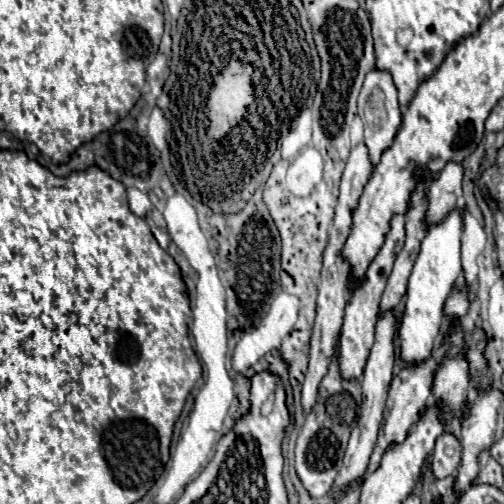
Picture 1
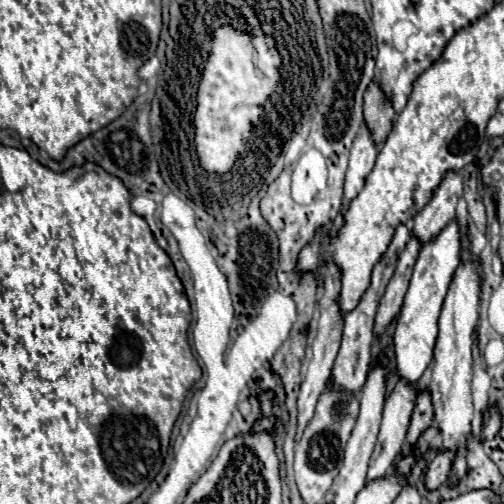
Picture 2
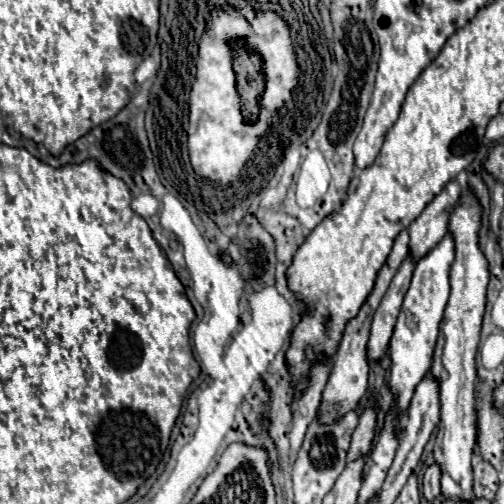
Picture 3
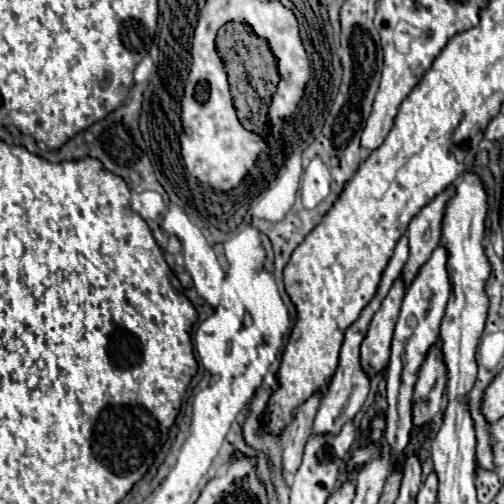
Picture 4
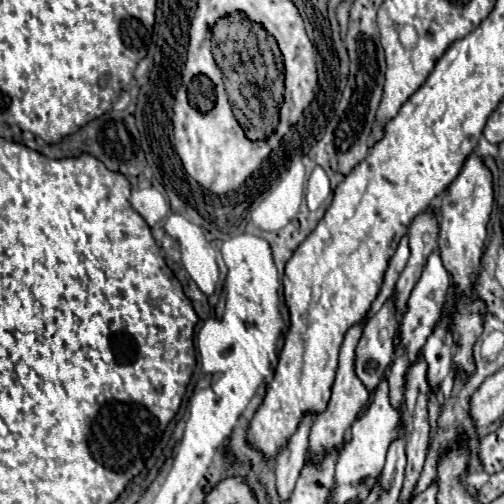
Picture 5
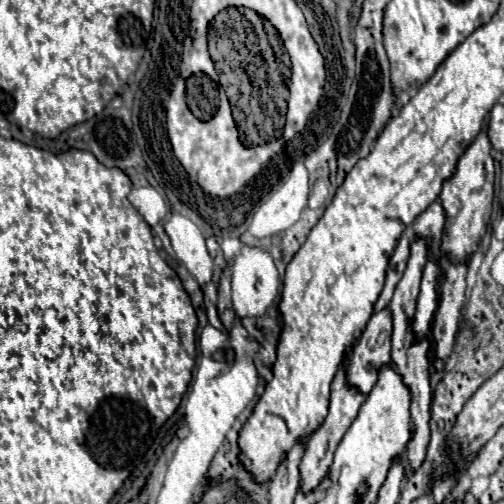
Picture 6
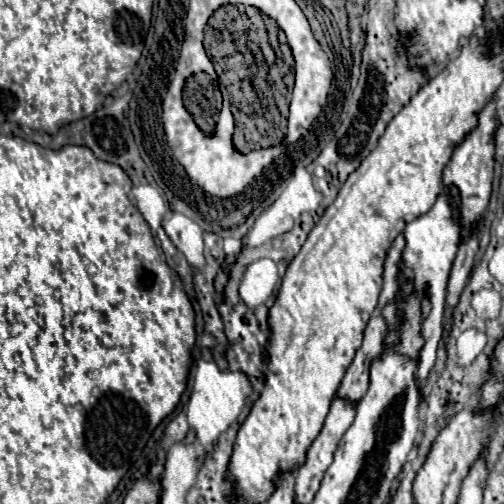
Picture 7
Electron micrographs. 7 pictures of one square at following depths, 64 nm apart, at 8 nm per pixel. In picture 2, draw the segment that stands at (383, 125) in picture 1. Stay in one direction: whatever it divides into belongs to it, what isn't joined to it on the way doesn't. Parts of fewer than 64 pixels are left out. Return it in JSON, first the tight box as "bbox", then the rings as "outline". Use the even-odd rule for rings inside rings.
{"bbox":[364,80,394,144],"outline":[[[376,80],[368,86],[368,90],[364,94],[364,118],[372,130],[374,142],[382,144],[386,140],[386,136],[390,134],[394,110],[390,106],[390,98],[382,94]]]}

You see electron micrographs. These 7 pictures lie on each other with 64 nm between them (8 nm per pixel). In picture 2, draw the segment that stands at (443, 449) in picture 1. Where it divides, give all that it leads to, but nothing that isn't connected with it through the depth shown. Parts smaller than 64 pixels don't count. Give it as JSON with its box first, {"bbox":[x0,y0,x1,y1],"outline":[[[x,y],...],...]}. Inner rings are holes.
{"bbox":[424,452,452,490],"outline":[[[438,452],[438,456],[430,462],[430,466],[426,470],[426,478],[424,478],[426,490],[436,490],[438,486],[444,484],[444,480],[448,478],[448,472],[450,472],[450,464],[452,464],[452,454]]]}

